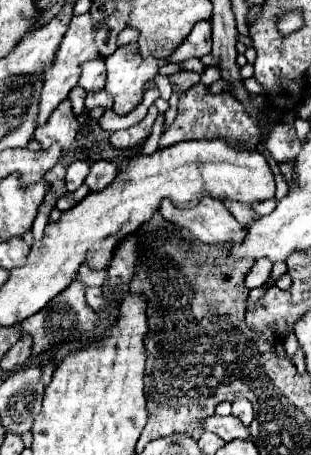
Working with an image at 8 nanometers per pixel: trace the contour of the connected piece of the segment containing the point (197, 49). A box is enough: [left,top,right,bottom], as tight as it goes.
[167,22,211,64]

